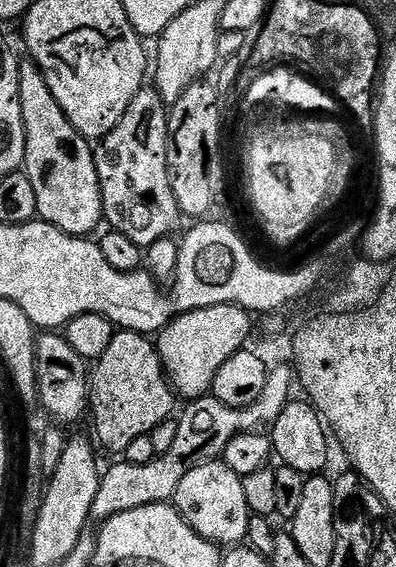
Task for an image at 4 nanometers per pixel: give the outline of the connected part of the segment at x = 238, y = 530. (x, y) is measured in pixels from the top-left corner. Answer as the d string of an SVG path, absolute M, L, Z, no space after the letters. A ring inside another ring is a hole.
M222 461L190 469L178 484L174 506L180 516L206 541L217 545L240 545L248 538L250 512L243 488L243 478Z

